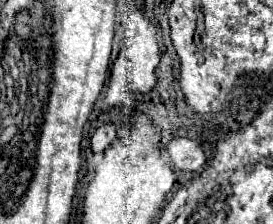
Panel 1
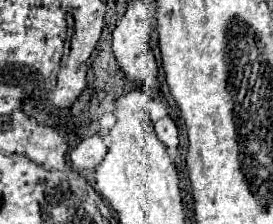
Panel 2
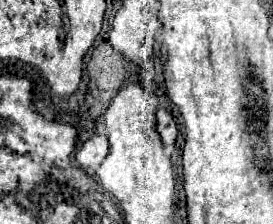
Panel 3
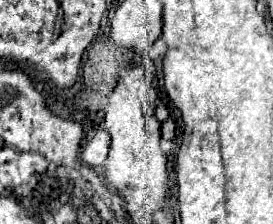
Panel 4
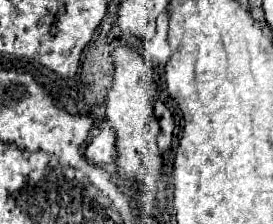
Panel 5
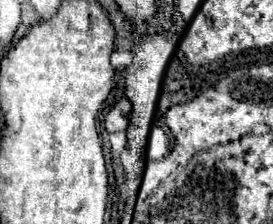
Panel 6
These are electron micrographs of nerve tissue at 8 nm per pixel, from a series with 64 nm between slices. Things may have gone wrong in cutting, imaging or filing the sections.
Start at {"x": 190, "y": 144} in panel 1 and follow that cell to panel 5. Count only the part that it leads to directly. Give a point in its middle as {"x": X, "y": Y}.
{"x": 103, "y": 150}

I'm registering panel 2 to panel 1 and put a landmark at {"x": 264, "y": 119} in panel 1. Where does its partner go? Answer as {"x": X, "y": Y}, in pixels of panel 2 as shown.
{"x": 8, "y": 119}

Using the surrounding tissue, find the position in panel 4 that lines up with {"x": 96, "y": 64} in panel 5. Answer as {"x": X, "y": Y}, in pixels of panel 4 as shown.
{"x": 96, "y": 64}

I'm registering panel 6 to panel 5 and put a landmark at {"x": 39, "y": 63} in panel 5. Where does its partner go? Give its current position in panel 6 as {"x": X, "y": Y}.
{"x": 225, "y": 60}

